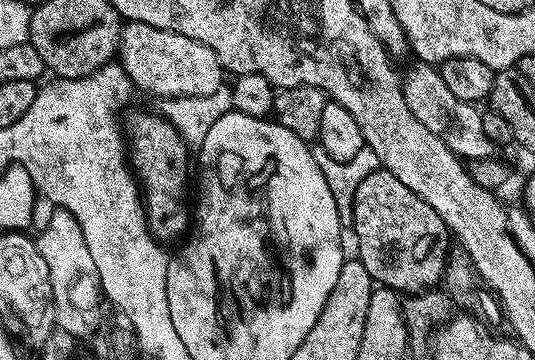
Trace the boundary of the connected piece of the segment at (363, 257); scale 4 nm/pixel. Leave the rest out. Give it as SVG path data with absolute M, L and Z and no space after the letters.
M376 169L374 173L367 175L367 179L363 179L363 183L359 183L359 191L355 191L353 200L351 232L357 236L356 260L367 267L367 275L371 275L378 286L408 295L420 293L422 289L432 289L444 278L445 261L449 258L451 248L449 228L426 201L419 199L419 195L415 195L411 187L403 187L403 183L399 183L399 179L391 175L391 171Z

